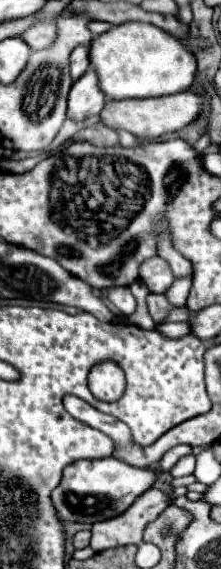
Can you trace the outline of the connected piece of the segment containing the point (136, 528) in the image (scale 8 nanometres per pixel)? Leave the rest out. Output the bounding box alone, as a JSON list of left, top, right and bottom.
[90,487,168,551]

